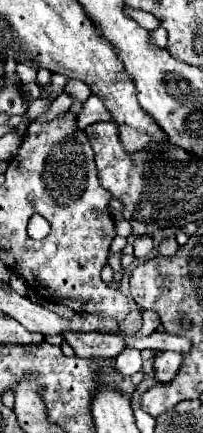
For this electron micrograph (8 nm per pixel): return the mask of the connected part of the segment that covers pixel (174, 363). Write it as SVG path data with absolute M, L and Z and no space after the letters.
M159 352L155 356L155 378L161 382L171 382L181 368L183 354L181 352Z

